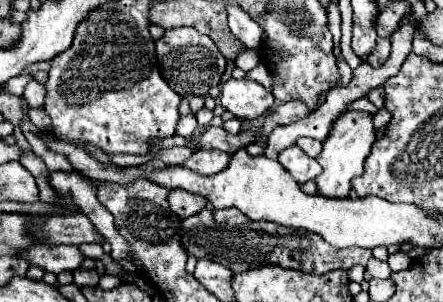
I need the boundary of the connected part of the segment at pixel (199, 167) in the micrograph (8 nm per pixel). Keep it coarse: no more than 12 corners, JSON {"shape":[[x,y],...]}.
{"shape":[[203,151],[183,167],[215,175],[229,165],[229,153]]}

